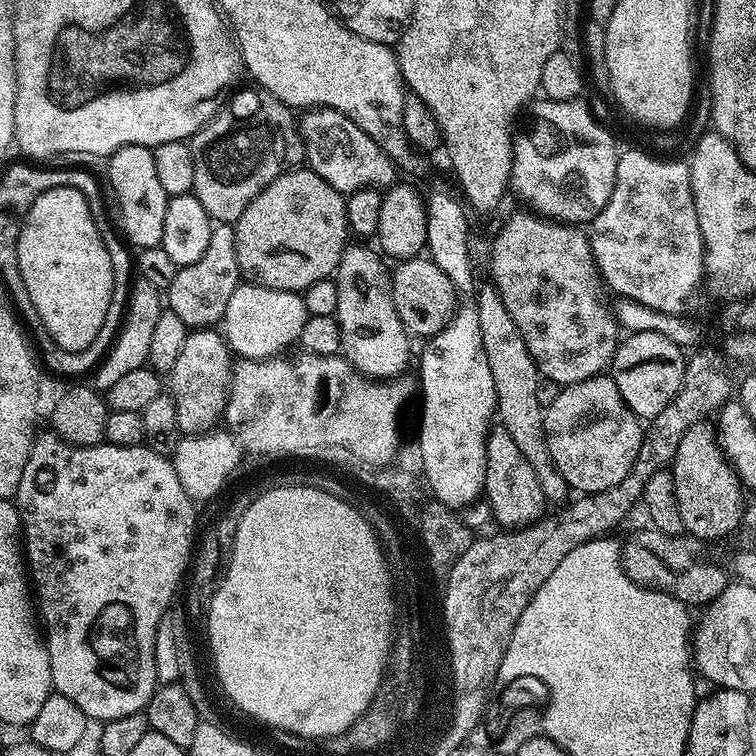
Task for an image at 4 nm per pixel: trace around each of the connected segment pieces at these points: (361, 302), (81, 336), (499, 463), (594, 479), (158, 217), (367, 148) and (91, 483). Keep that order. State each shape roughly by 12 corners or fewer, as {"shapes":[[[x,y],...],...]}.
{"shapes":[[[344,249],[334,273],[340,352],[384,382],[407,366],[410,333],[389,269]],[[48,192],[20,268],[42,325],[84,350],[112,268],[76,192]],[[503,426],[488,433],[483,495],[504,530],[539,521],[538,474]],[[611,375],[547,405],[550,458],[569,489],[618,486],[645,425]],[[153,149],[107,157],[123,239],[159,248],[169,196]],[[348,116],[299,117],[307,167],[334,190],[386,190],[396,165]],[[32,441],[14,503],[52,687],[144,712],[198,536],[171,459]]]}

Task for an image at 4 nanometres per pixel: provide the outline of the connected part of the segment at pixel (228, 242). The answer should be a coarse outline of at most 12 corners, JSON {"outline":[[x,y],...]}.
{"outline":[[217,223],[202,258],[177,268],[167,311],[216,326],[242,282],[236,229]]}

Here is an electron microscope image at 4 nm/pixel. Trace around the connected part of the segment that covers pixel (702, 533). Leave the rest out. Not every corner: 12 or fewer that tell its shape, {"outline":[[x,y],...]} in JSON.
{"outline":[[707,423],[670,465],[684,531],[720,540],[746,496]]}

